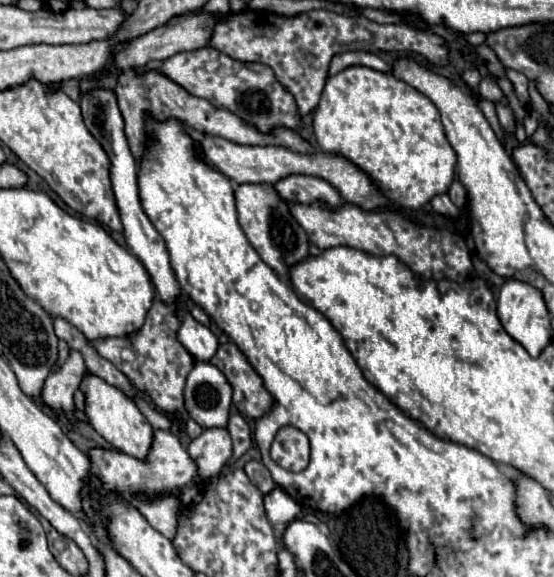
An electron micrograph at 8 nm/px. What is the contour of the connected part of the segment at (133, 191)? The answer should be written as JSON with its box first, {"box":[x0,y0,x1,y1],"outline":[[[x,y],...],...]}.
{"box":[79,89,183,301],"outline":[[[93,89],[81,97],[79,105],[81,105],[87,129],[103,145],[103,149],[107,151],[107,155],[111,159],[111,183],[113,183],[115,201],[117,201],[117,207],[121,213],[121,221],[125,227],[125,241],[127,241],[129,249],[133,251],[133,255],[143,263],[143,267],[151,275],[151,281],[153,281],[161,301],[181,301],[183,293],[181,293],[181,287],[179,287],[175,273],[171,269],[165,241],[157,233],[157,229],[153,227],[153,223],[149,221],[145,211],[141,209],[139,193],[137,193],[137,163],[129,151],[129,145],[127,145],[127,139],[123,133],[123,117],[121,117],[121,111],[117,107],[115,93],[111,93],[107,89]]]}

